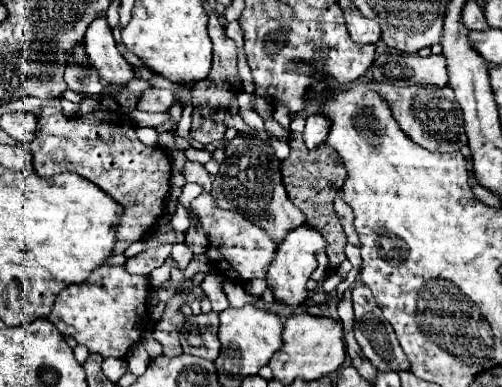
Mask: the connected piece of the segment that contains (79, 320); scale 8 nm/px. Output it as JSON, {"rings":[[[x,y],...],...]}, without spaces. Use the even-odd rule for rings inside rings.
{"rings":[[[99,266],[85,282],[73,284],[57,296],[49,320],[63,332],[63,336],[73,336],[79,344],[85,344],[89,352],[97,352],[103,358],[123,358],[129,348],[139,342],[147,324],[145,312],[149,288],[147,278],[129,276],[121,266]]]}

